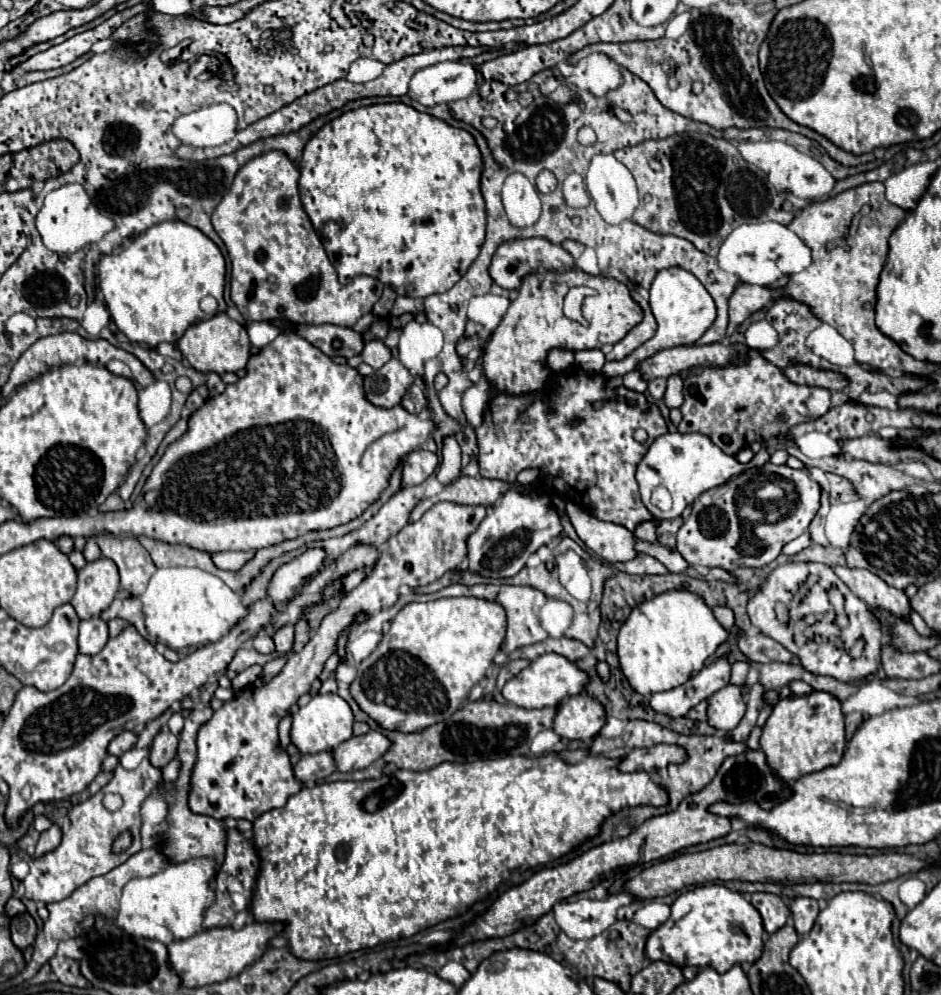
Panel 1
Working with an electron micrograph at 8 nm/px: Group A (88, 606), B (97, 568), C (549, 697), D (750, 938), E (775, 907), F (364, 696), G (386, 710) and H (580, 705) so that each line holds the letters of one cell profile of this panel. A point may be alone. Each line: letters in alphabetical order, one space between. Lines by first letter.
A B
C
D
E
F G
H

